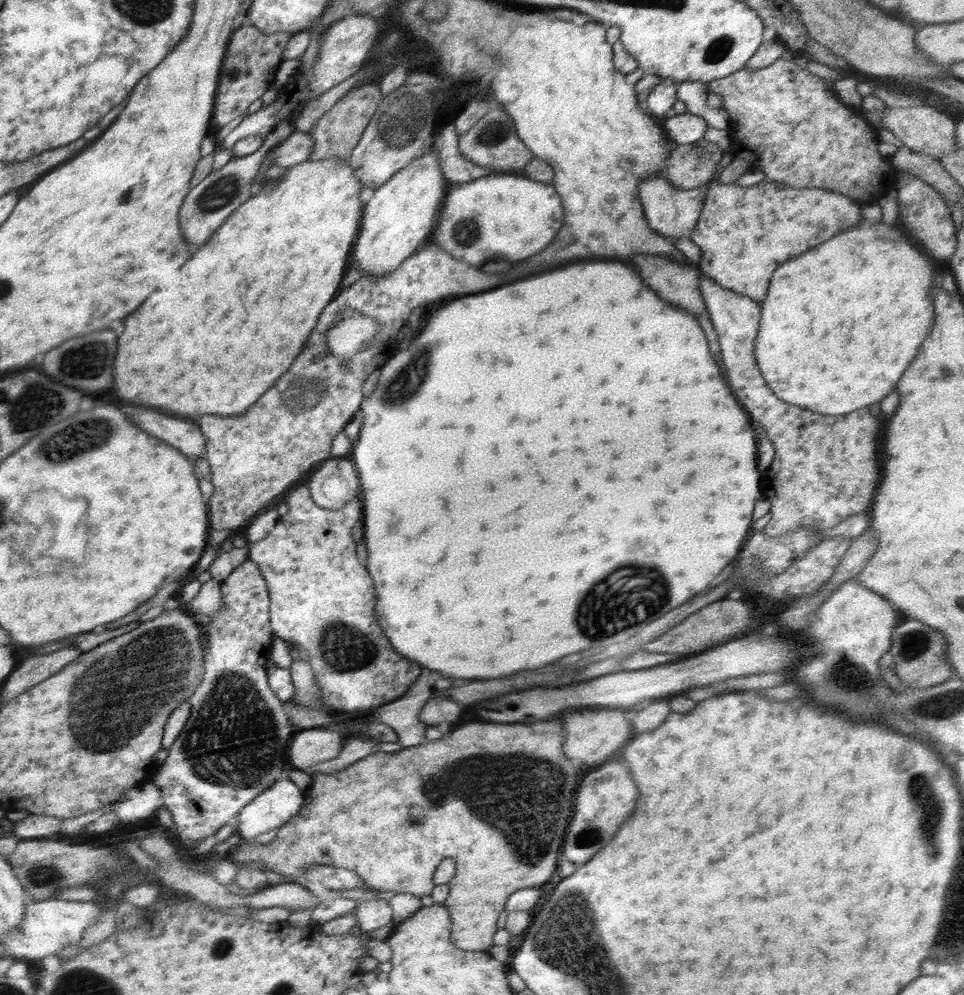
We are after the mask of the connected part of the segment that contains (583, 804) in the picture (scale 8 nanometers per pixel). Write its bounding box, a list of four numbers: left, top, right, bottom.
[560,761,638,864]

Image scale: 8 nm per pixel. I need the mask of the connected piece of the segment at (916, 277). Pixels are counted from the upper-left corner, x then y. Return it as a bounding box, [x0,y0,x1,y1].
[755,223,936,414]

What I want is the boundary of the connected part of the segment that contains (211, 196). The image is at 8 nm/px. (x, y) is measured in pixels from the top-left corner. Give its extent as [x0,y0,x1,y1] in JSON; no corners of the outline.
[180,120,295,250]

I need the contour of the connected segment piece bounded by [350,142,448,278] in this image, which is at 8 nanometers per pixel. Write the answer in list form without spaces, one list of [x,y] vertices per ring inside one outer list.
[[[434,142],[421,157],[379,186],[363,207],[363,217],[350,260],[350,267],[356,266],[362,270],[362,277],[385,277],[418,251],[433,233],[433,218],[448,191],[447,180],[439,164]]]

